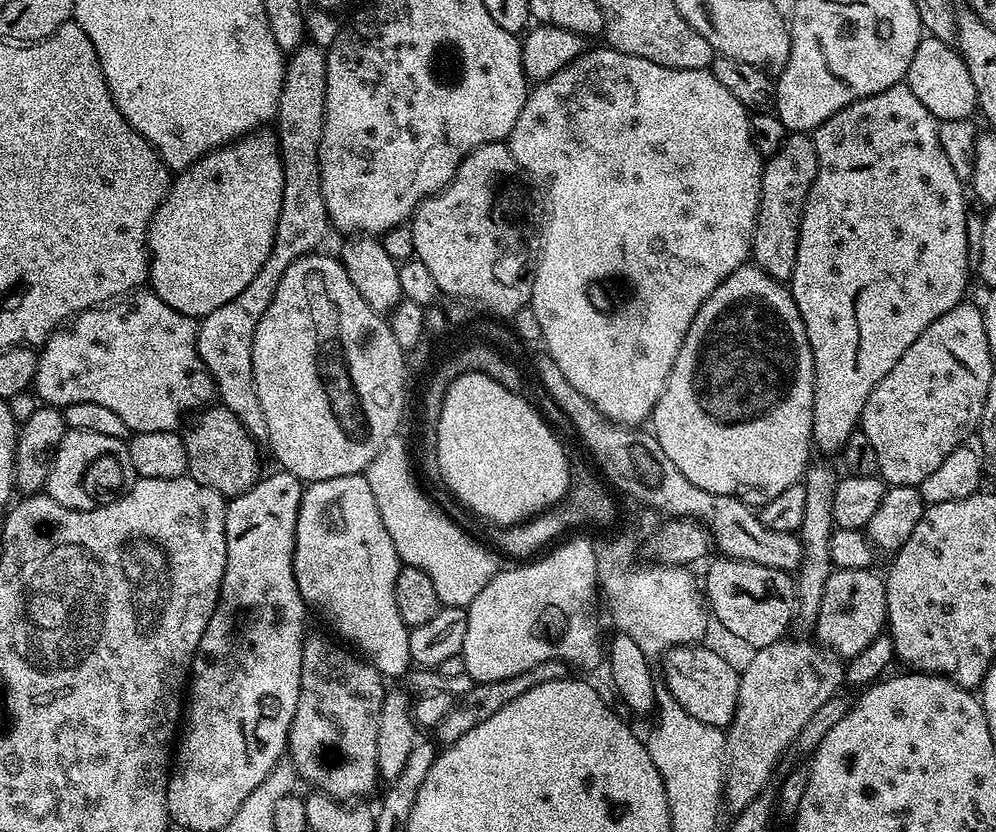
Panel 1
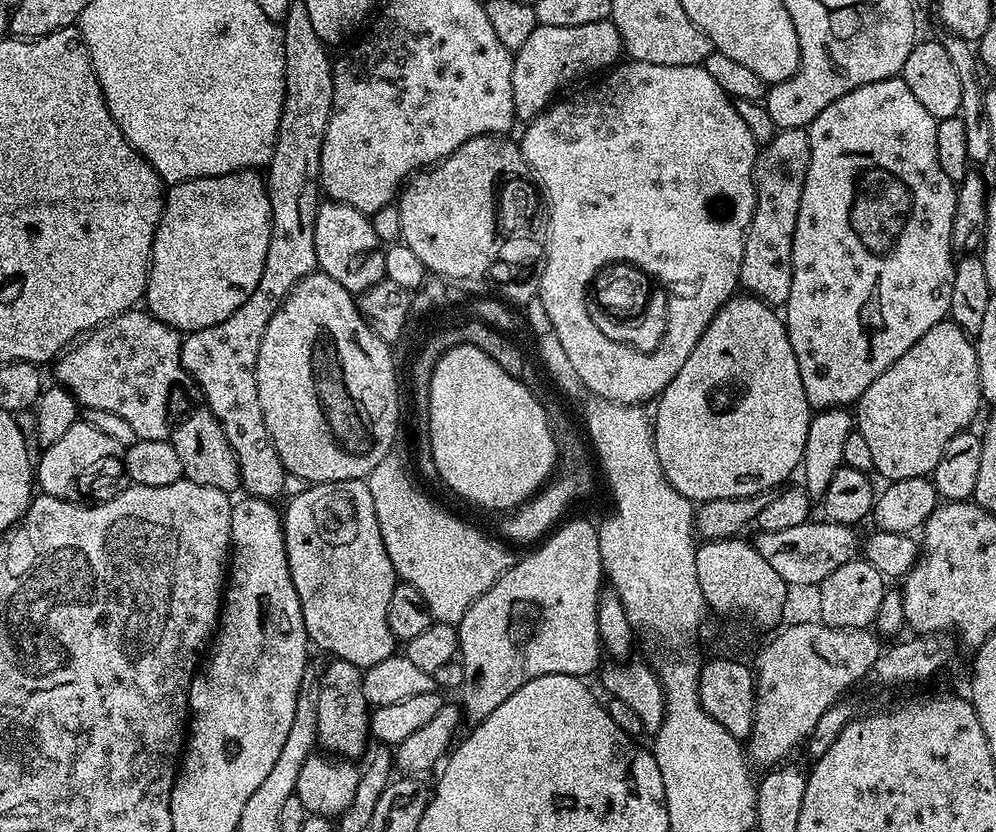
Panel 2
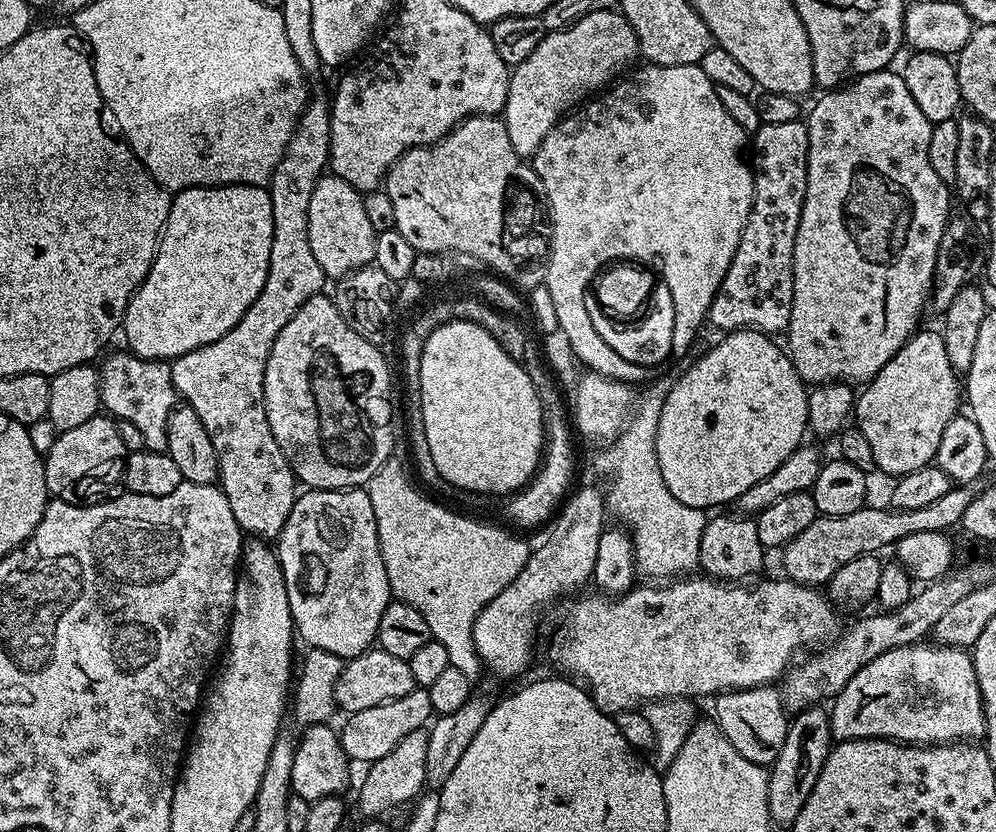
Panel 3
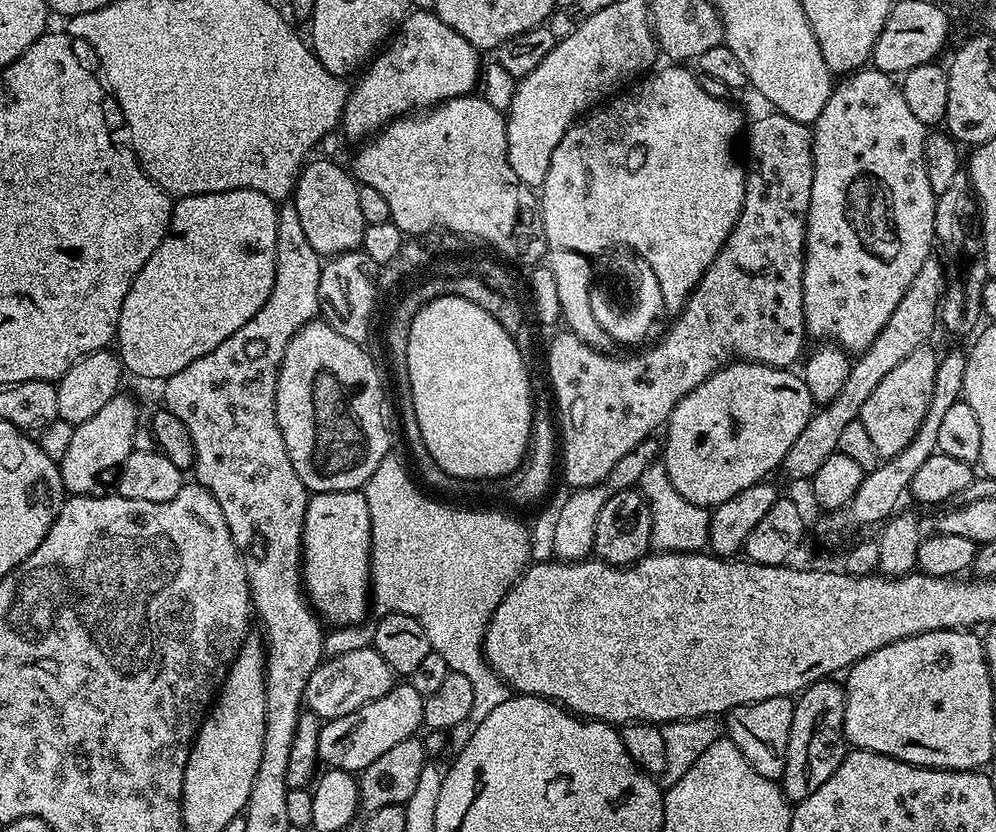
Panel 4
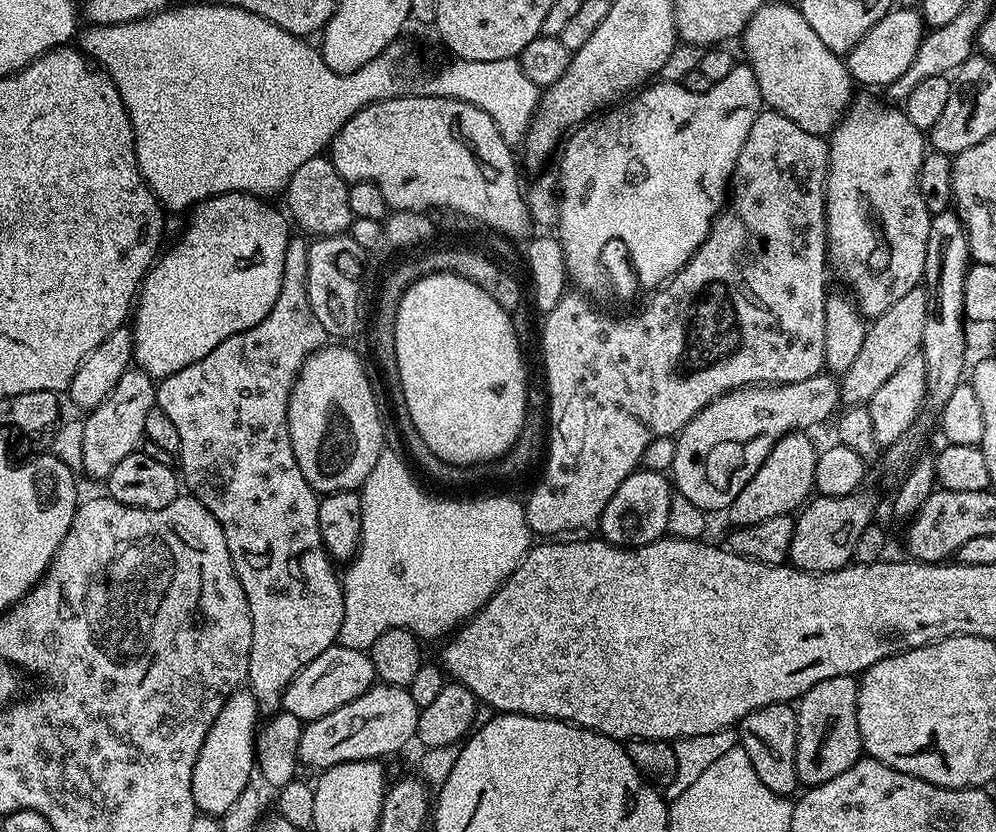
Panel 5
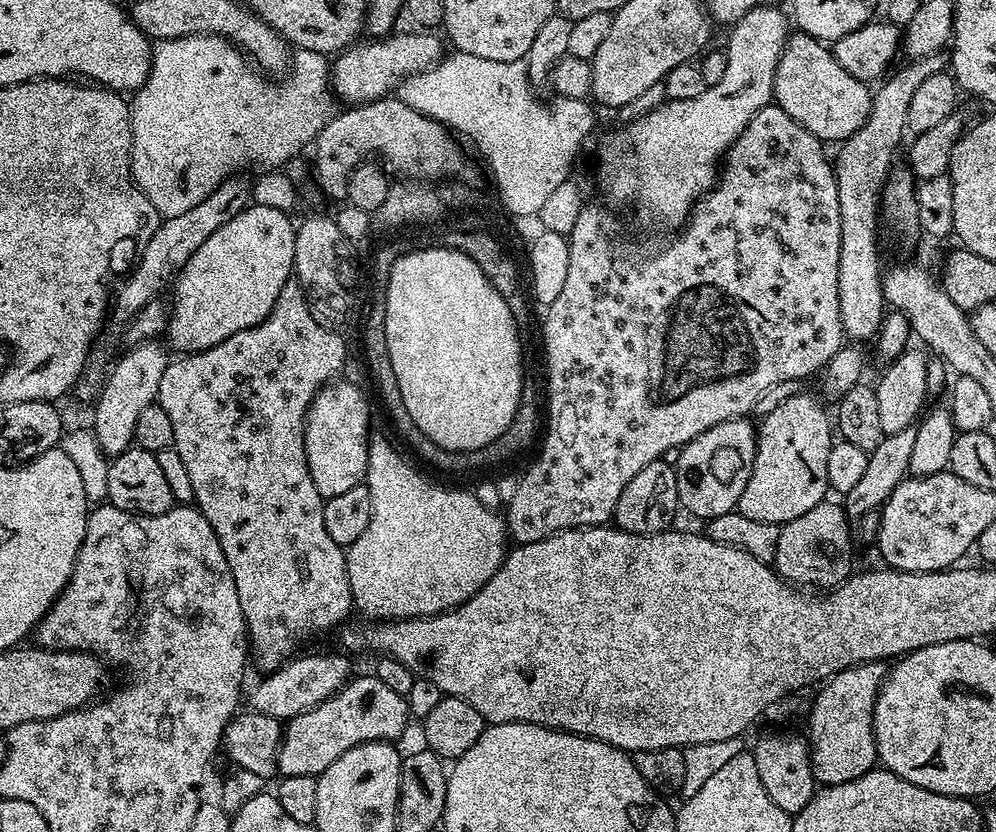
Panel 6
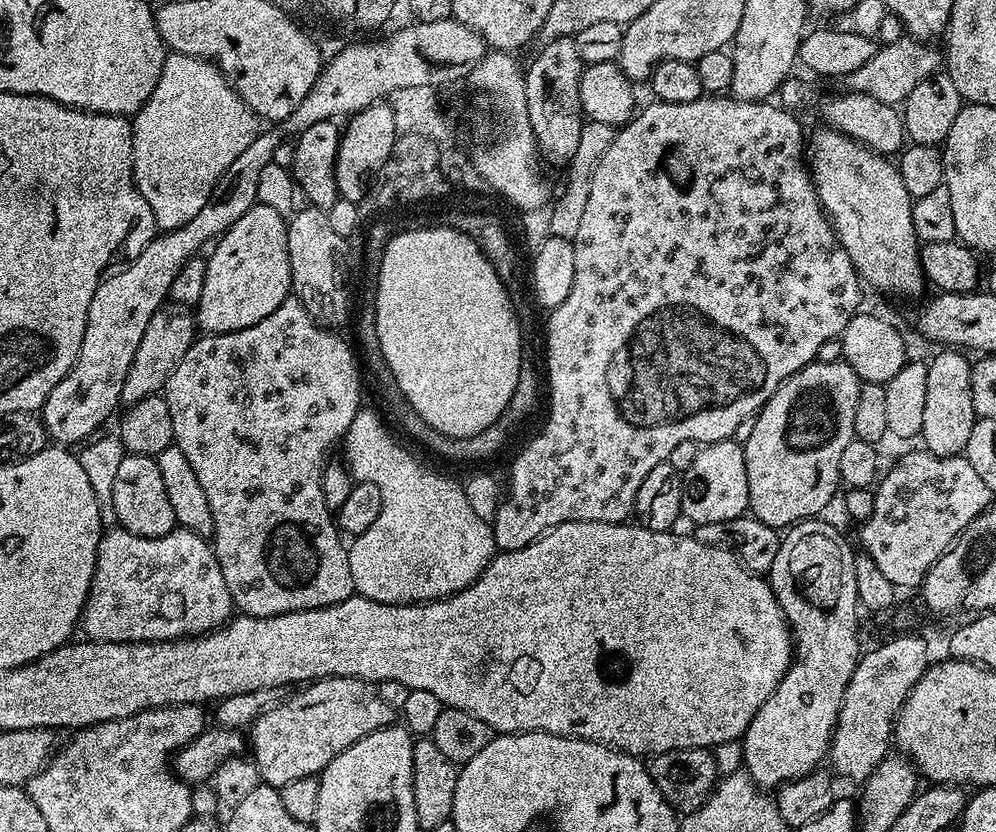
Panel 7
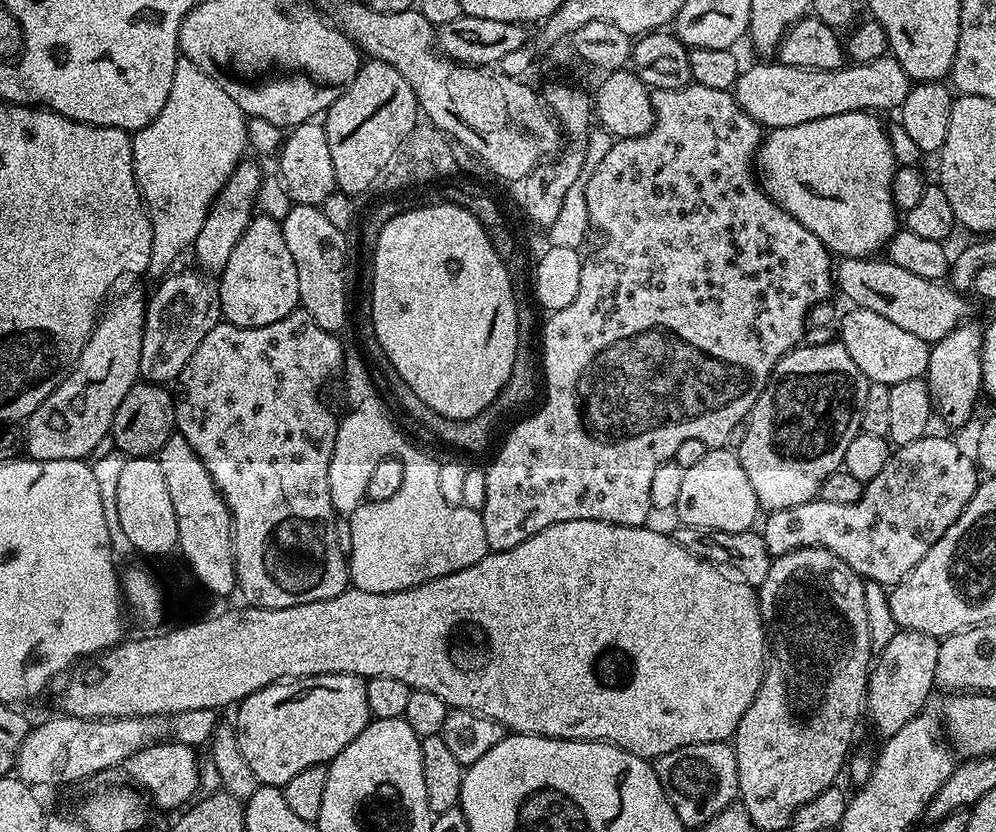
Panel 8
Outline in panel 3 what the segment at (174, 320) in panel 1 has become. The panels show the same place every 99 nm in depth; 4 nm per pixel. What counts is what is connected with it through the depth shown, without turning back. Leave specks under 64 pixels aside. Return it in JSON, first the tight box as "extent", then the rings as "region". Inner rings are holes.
{"extent":[99,350,178,452],"region":[[[130,350],[116,352],[113,356],[103,357],[104,365],[99,365],[100,374],[100,402],[105,413],[111,414],[116,420],[125,420],[137,427],[142,433],[144,447],[150,452],[167,452],[166,422],[173,408],[178,403],[176,387],[172,381],[172,369],[163,360],[144,360],[134,355]]]}

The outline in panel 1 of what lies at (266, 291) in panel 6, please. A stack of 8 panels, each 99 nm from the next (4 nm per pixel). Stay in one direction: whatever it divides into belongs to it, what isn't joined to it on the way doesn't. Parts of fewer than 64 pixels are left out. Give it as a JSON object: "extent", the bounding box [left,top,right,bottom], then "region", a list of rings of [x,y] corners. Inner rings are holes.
{"extent":[148,130,284,318],"region":[[[257,130],[249,132],[248,135],[240,137],[238,140],[225,144],[222,148],[213,148],[198,162],[194,162],[188,168],[179,173],[180,176],[171,181],[168,185],[168,193],[164,200],[156,208],[152,220],[148,224],[148,254],[150,257],[150,288],[174,310],[193,318],[203,318],[210,315],[218,306],[226,306],[230,298],[238,298],[246,286],[250,286],[254,274],[262,270],[262,262],[266,262],[266,257],[270,255],[270,246],[274,242],[274,234],[278,226],[278,214],[282,210],[282,186],[284,185],[284,171],[280,161],[280,145],[273,133],[268,130]]]}

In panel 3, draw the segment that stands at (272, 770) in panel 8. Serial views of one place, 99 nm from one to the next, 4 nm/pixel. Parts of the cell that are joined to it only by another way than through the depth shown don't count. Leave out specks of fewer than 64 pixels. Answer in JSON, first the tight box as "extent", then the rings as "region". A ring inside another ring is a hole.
{"extent":[339,686,434,762],"region":[[[420,686],[402,698],[394,698],[385,704],[370,706],[366,710],[358,710],[347,717],[344,728],[339,729],[342,750],[349,761],[364,760],[371,762],[378,758],[386,758],[406,734],[414,734],[414,730],[424,728],[433,719],[434,713],[430,706],[430,694]]]}

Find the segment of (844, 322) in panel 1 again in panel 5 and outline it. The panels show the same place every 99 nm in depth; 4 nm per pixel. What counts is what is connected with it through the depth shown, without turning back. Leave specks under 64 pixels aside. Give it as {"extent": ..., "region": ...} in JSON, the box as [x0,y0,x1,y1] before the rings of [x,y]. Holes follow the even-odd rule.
{"extent":[824,95,933,318],"region":[[[857,95],[827,137],[828,181],[824,205],[828,262],[831,271],[835,275],[837,272],[848,283],[847,291],[854,297],[856,307],[865,318],[875,318],[890,310],[902,294],[910,294],[910,290],[923,281],[927,234],[930,233],[933,217],[933,213],[926,210],[926,202],[922,202],[922,190],[918,190],[918,170],[926,151],[925,133],[910,122],[903,110],[881,100]]]}

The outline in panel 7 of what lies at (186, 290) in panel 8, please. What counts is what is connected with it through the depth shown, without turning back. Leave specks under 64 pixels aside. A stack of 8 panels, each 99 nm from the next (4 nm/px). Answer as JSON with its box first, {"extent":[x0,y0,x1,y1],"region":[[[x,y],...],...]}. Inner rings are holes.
{"extent":[120,310,198,405],"region":[[[161,310],[150,318],[146,332],[138,343],[134,360],[130,363],[130,372],[126,374],[126,382],[122,386],[120,398],[125,405],[138,402],[147,396],[157,395],[170,378],[170,374],[174,374],[174,366],[178,366],[178,362],[182,362],[186,350],[190,350],[190,346],[198,338],[195,315],[184,310],[172,311],[174,312]]]}

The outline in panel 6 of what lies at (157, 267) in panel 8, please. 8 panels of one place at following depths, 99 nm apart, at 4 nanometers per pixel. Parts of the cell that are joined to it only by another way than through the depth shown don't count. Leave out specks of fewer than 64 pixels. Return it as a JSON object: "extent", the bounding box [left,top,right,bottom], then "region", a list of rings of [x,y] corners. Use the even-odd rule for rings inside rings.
{"extent":[130,36,334,218],"region":[[[222,36],[170,38],[153,47],[150,74],[130,100],[132,180],[150,198],[150,206],[161,218],[193,209],[218,190],[224,180],[243,173],[243,168],[283,169],[291,156],[315,141],[334,115],[329,57],[314,50],[296,50],[291,53],[290,68],[281,84],[271,84],[263,80],[268,78],[253,67],[245,53]]]}

